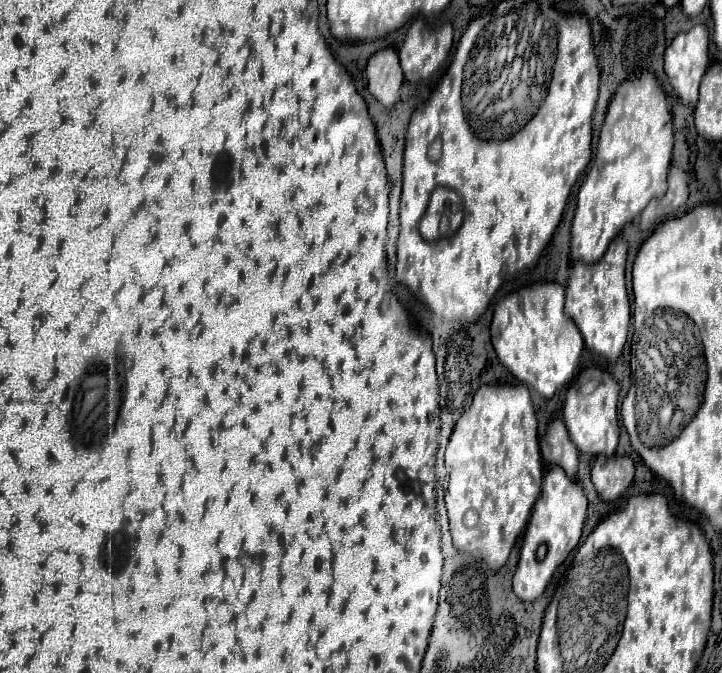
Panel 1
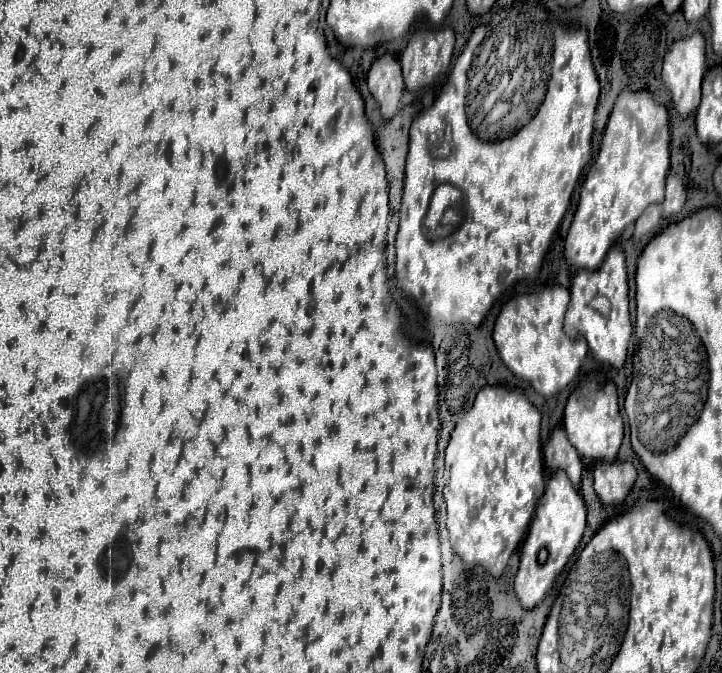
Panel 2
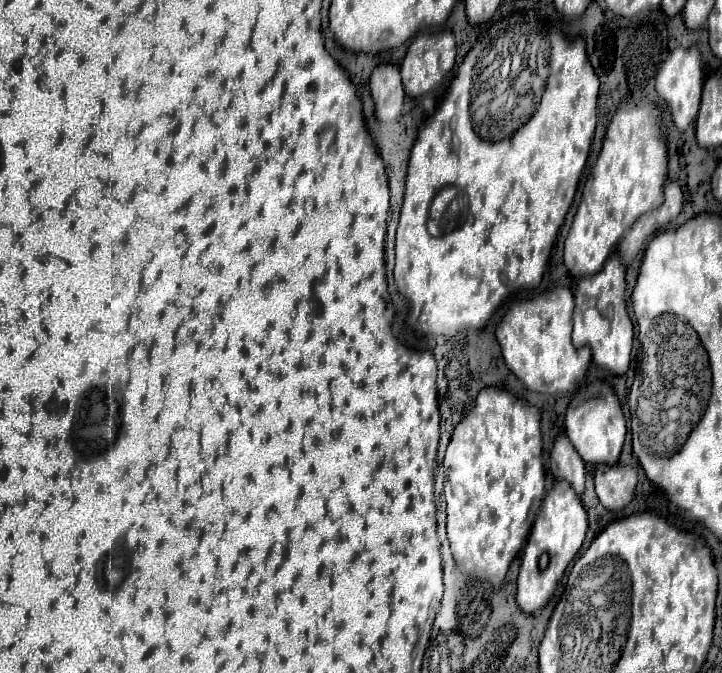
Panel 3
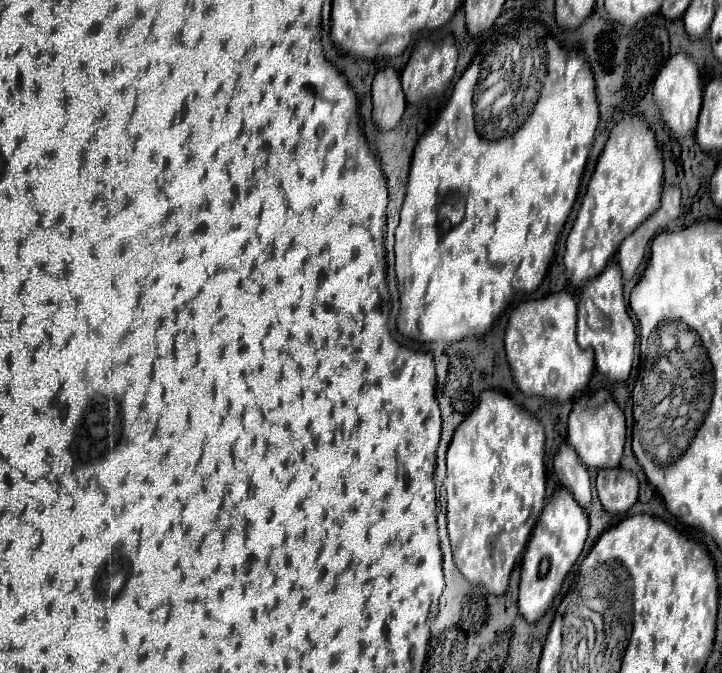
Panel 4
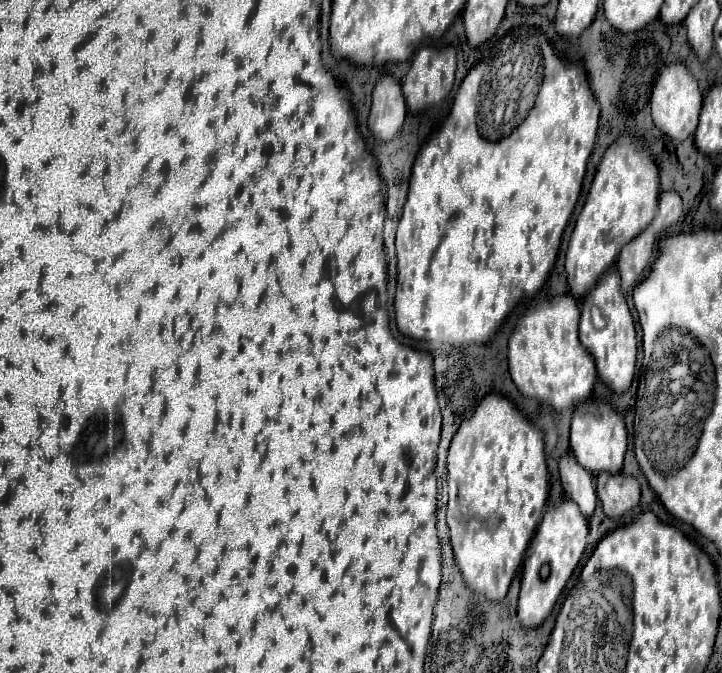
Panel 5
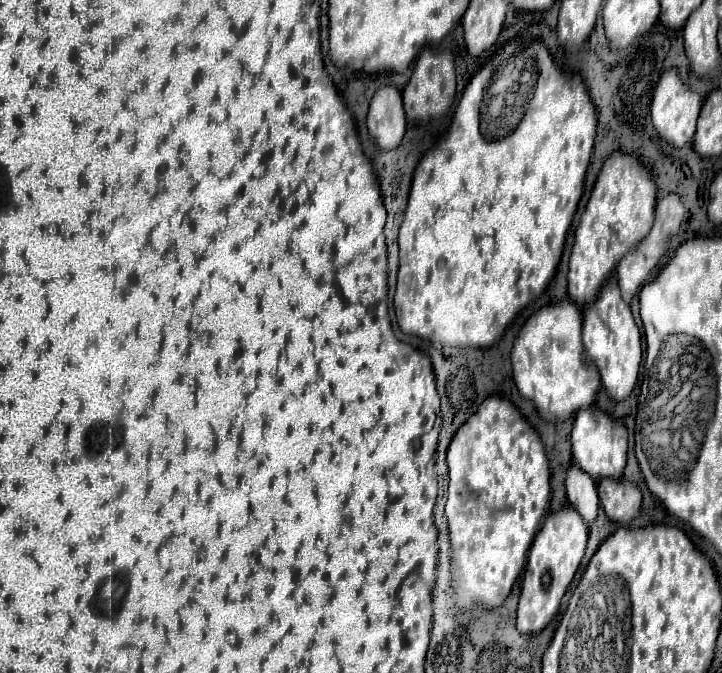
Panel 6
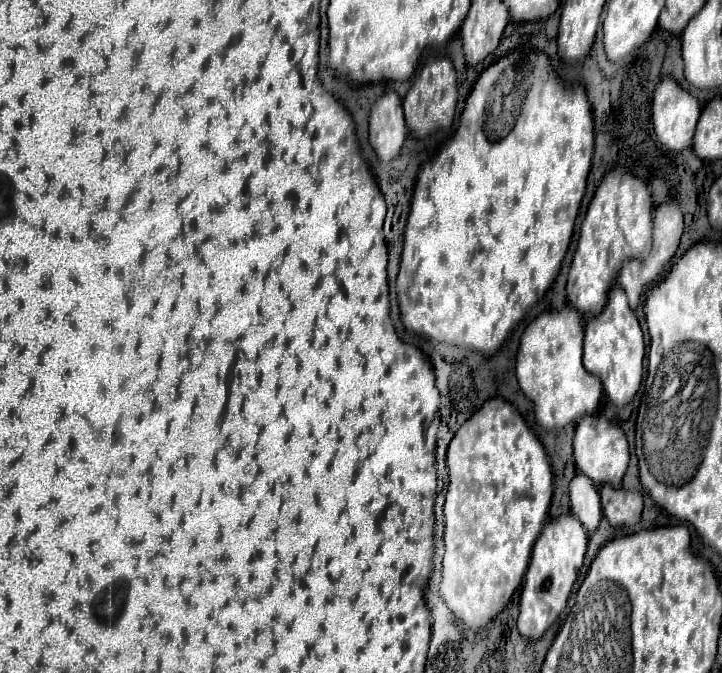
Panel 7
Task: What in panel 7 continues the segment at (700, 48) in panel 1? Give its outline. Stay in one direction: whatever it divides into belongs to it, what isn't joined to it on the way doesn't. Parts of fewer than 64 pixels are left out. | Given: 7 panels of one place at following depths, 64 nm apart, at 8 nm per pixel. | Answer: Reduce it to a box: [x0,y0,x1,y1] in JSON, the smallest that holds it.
[652,76,700,152]

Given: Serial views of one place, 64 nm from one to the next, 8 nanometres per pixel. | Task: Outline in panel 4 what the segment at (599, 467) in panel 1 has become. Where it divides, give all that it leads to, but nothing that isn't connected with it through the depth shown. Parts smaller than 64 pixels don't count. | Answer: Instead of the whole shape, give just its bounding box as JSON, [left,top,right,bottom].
[596,468,638,514]

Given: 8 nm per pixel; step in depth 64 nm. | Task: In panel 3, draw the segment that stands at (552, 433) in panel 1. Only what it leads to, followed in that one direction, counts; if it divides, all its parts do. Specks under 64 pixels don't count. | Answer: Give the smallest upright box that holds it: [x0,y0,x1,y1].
[550,434,584,494]

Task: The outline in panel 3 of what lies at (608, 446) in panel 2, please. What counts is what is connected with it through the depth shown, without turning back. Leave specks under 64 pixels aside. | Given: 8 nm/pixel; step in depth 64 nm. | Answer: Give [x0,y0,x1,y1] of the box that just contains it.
[564,382,626,466]

